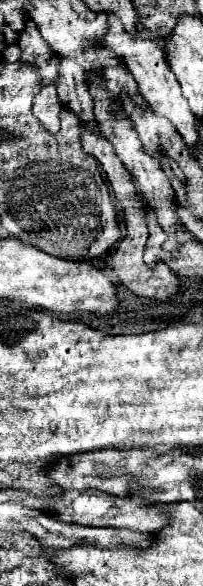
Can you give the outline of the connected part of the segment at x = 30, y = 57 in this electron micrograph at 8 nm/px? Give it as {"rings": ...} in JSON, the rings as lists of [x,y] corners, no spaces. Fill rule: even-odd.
{"rings":[[[28,19],[28,27],[24,27],[24,31],[20,31],[18,47],[22,51],[20,61],[40,65],[42,85],[54,83],[58,79],[58,69],[54,67],[54,53],[48,47],[48,43],[44,43],[44,39],[42,39],[36,23],[32,23],[32,19]]]}

